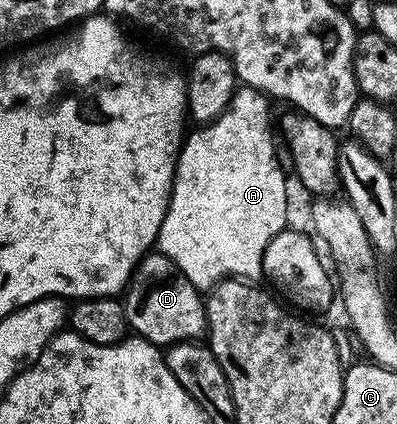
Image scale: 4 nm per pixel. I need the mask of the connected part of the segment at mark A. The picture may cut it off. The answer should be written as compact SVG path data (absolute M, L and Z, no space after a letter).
M241 85L232 95L230 104L214 119L214 121L201 125L196 131L185 137L184 145L180 147L180 155L176 161L176 179L172 181L172 198L168 202L168 211L164 217L166 223L166 238L168 234L168 247L166 253L170 260L196 285L197 290L207 292L218 282L226 278L241 280L259 279L264 272L264 253L266 244L274 240L281 230L289 225L288 222L288 182L284 179L284 170L280 167L280 158L276 155L276 146L272 143L272 130L274 134L274 114L270 107L268 95L246 85Z

